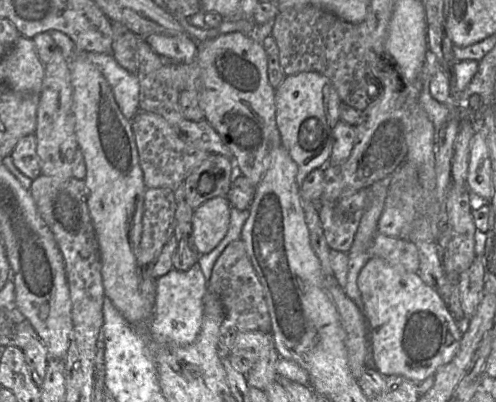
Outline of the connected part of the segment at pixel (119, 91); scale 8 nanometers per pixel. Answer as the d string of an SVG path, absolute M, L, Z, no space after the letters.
M86 52L85 56L97 66L110 85L122 114L131 120L139 112L140 83L136 73L121 67L111 53Z

